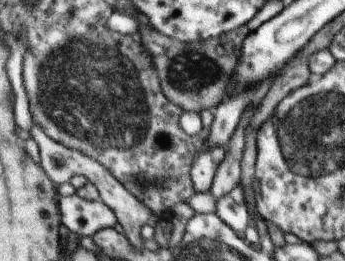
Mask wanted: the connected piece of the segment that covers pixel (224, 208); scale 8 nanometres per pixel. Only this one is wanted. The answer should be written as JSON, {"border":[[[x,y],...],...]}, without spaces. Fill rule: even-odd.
{"border":[[[240,185],[217,201],[215,213],[236,233],[244,233],[246,228],[252,225],[251,215],[245,201],[245,194]]]}

